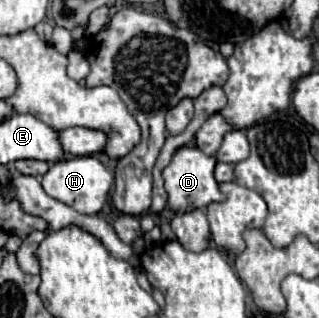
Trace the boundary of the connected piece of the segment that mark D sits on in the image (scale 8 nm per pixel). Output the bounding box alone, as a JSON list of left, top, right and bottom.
[163,147,225,213]

